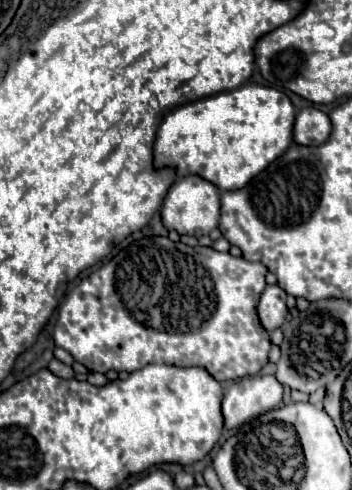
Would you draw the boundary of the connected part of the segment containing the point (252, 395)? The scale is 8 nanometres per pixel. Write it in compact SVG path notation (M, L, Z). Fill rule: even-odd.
M253 376L235 380L223 394L221 414L225 428L237 428L243 422L249 422L281 402L283 386L275 376Z

